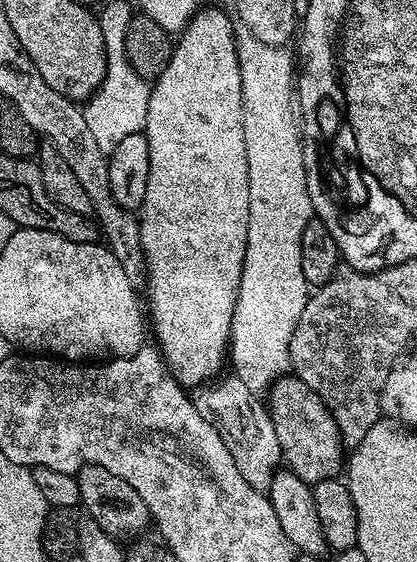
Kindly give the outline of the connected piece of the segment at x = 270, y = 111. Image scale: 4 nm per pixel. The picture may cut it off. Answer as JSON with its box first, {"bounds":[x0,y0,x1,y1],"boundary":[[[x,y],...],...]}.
{"bounds":[230,31,314,395],"boundary":[[[247,31],[241,32],[236,38],[236,50],[238,51],[238,67],[242,71],[242,131],[246,139],[246,163],[244,168],[248,175],[250,183],[250,223],[248,224],[248,246],[246,247],[246,259],[242,267],[242,279],[238,287],[238,299],[234,303],[234,315],[230,323],[230,369],[231,372],[238,378],[242,379],[242,383],[246,383],[246,387],[250,387],[250,391],[254,391],[257,395],[271,390],[272,384],[279,377],[285,376],[291,370],[292,360],[290,359],[290,335],[294,331],[294,327],[298,327],[298,318],[302,316],[302,311],[306,307],[310,296],[310,286],[306,283],[306,279],[302,275],[302,231],[306,231],[306,223],[313,220],[314,214],[312,211],[312,200],[310,199],[310,191],[306,183],[306,163],[304,162],[304,142],[302,140],[302,129],[298,124],[298,113],[294,108],[294,65],[292,69],[292,57],[287,52],[287,48],[279,45],[267,45],[258,39],[254,39],[254,35],[250,35]]]}

